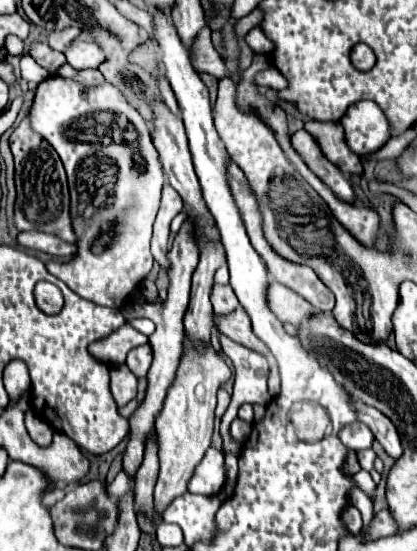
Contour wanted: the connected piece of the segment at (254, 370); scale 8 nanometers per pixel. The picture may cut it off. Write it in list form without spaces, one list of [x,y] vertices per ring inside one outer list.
[[[221,335],[219,337],[221,339],[221,347],[223,347],[223,353],[233,361],[233,365],[235,365],[235,387],[233,387],[233,399],[231,399],[231,403],[229,403],[229,409],[225,411],[225,415],[223,415],[223,419],[221,419],[221,437],[223,437],[223,451],[227,453],[235,453],[235,455],[239,455],[239,449],[241,449],[241,445],[239,443],[235,443],[235,441],[231,441],[231,437],[229,437],[229,425],[231,425],[231,421],[237,417],[237,409],[243,405],[243,403],[261,403],[261,405],[267,405],[269,401],[271,401],[271,395],[267,393],[267,377],[269,377],[269,363],[267,363],[267,359],[263,357],[263,355],[259,355],[257,351],[251,351],[251,349],[247,349],[247,347],[243,347],[243,345],[239,345],[239,343],[235,343],[235,341],[231,341],[229,337],[225,337],[225,335]]]

